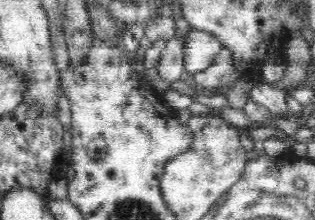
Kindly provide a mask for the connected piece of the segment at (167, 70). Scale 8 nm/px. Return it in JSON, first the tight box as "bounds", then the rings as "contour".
{"bounds":[158,20,197,83],"contour":[[[186,20],[184,32],[180,36],[172,37],[166,41],[166,48],[162,52],[158,71],[163,80],[172,83],[180,80],[182,74],[186,72],[185,59],[188,49],[188,40],[197,28],[192,21]]]}

